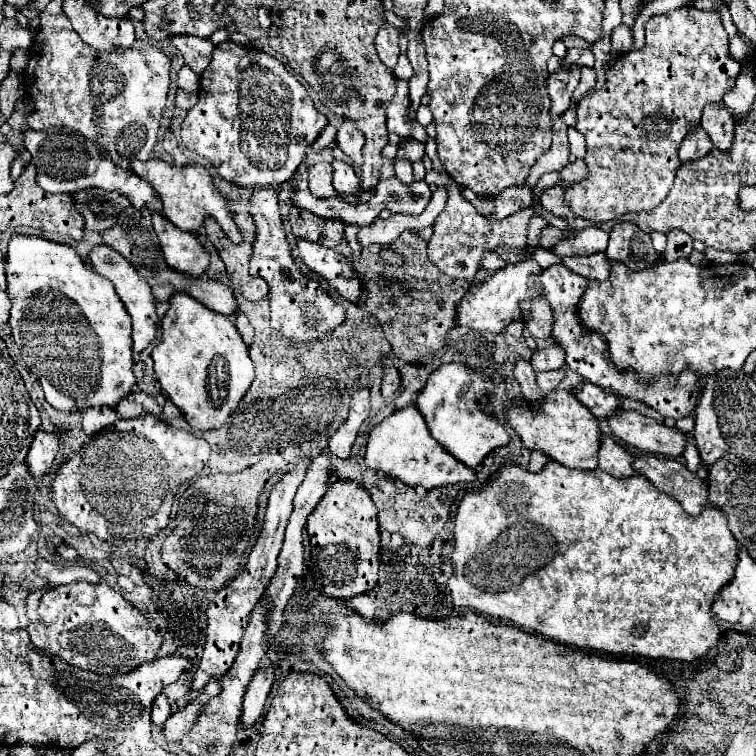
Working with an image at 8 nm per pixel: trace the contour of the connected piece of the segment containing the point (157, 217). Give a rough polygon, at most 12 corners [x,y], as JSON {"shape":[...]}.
{"shape":[[162,214],[152,226],[170,268],[200,276],[210,252]]}

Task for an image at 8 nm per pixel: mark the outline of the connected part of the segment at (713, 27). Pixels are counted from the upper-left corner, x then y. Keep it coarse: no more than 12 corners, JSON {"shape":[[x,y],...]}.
{"shape":[[718,10],[650,18],[578,102],[590,222],[650,212],[740,64]]}

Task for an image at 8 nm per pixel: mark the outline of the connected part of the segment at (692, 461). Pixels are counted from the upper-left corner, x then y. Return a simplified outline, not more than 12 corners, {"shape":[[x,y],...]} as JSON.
{"shape":[[690,434],[690,444],[684,448],[686,466],[696,472],[700,454]]}

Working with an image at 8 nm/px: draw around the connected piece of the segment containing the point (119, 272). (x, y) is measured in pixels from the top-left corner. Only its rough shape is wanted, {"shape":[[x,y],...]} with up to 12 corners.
{"shape":[[106,244],[90,252],[90,266],[108,278],[132,318],[134,350],[156,336],[150,286]]}

